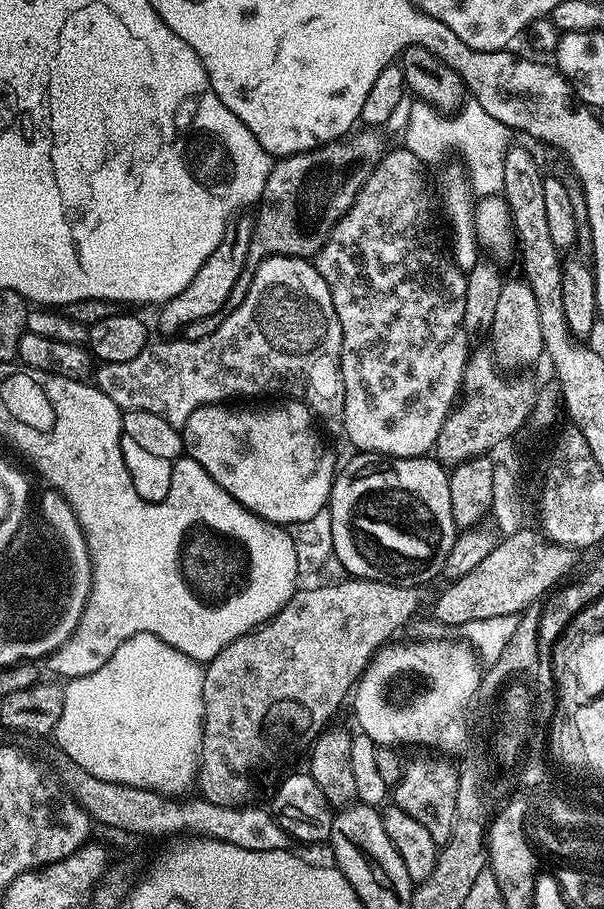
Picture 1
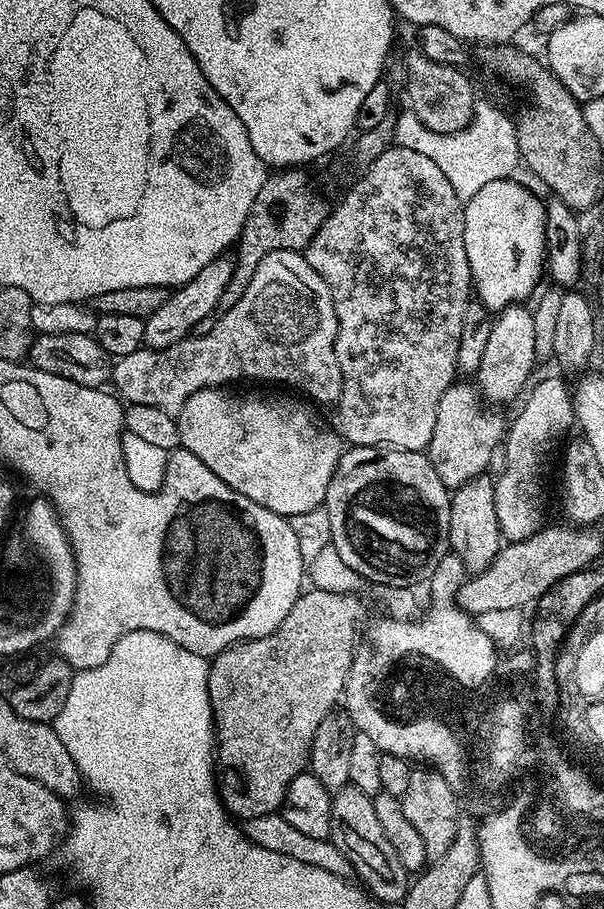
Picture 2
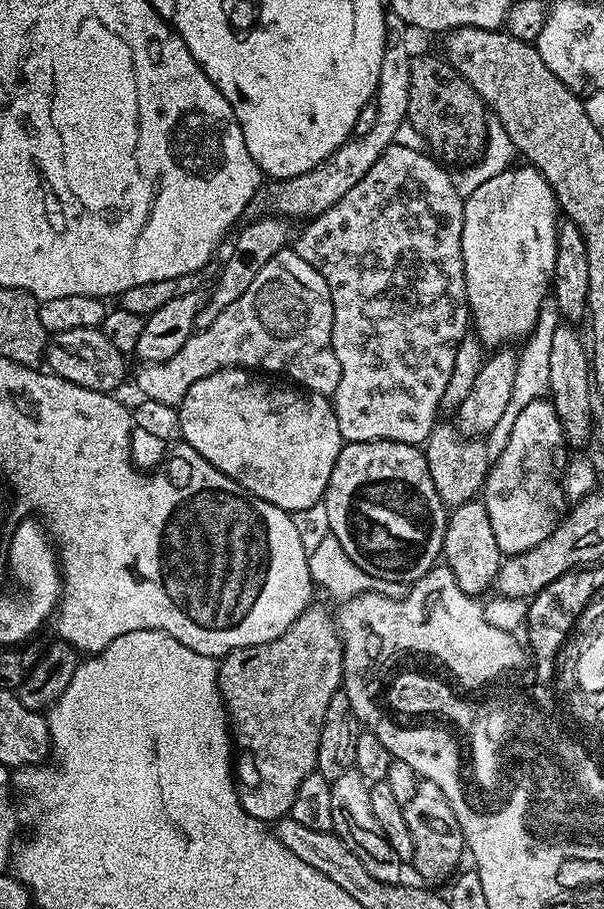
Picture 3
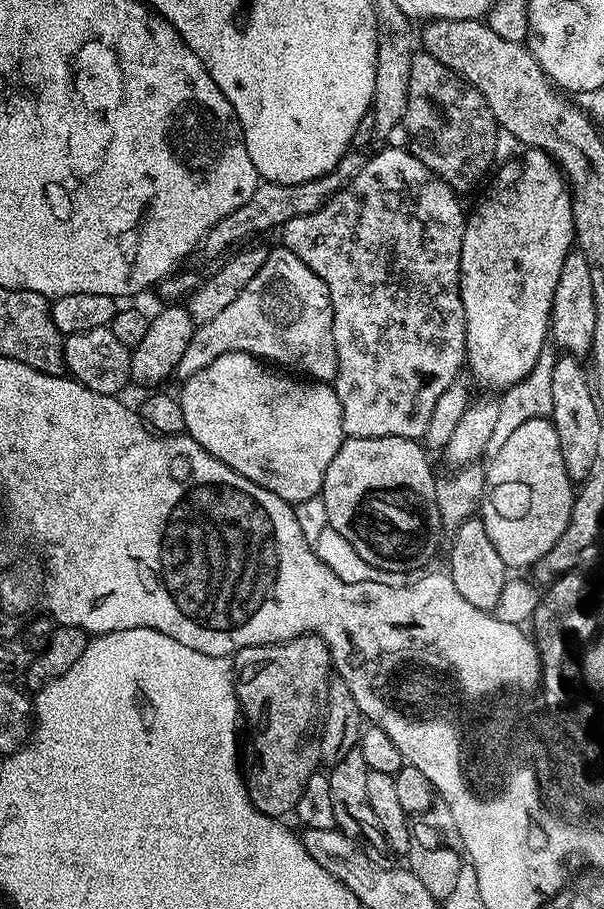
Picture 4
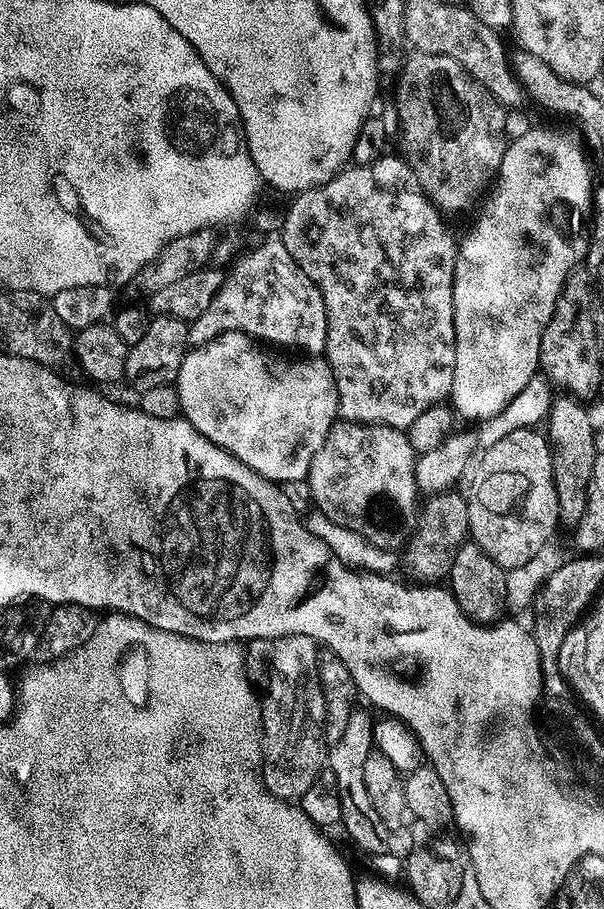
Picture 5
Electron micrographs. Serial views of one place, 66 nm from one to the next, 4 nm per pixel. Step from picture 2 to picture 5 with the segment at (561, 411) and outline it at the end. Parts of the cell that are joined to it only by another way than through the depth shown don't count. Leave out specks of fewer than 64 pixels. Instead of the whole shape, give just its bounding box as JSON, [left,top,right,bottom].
[468,429,560,570]

